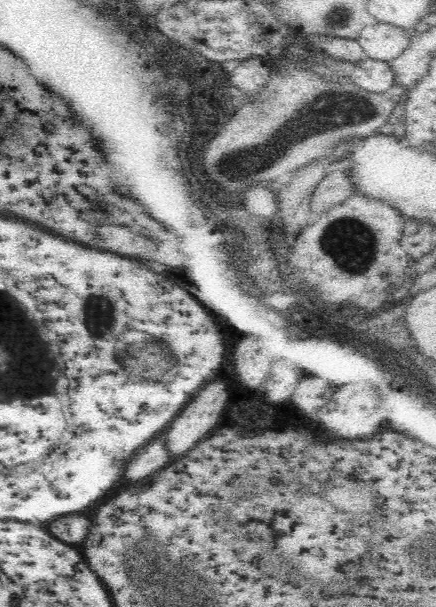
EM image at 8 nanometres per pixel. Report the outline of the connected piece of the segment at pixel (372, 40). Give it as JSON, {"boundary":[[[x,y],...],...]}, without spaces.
{"boundary":[[[376,22],[365,26],[357,41],[368,59],[388,62],[408,48],[410,37],[410,32],[399,26]]]}

